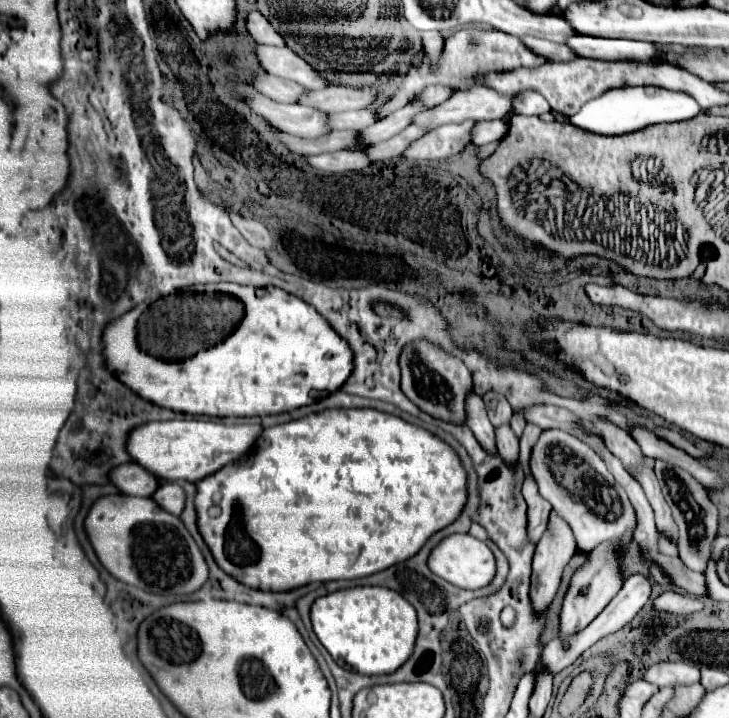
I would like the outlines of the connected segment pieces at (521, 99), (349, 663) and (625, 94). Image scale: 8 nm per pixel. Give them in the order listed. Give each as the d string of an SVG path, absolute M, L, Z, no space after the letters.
M534 89L516 93L514 101L512 101L512 107L510 107L510 115L526 115L526 117L542 115L542 113L548 113L548 111L550 111L550 105Z
M350 587L318 597L310 607L312 629L332 659L354 673L382 675L396 671L414 649L418 633L416 611L386 587Z
M620 87L620 89L608 89L600 97L584 103L582 109L570 117L570 123L598 135L622 135L654 123L692 119L698 113L700 107L696 99L684 91L670 91L662 87Z

